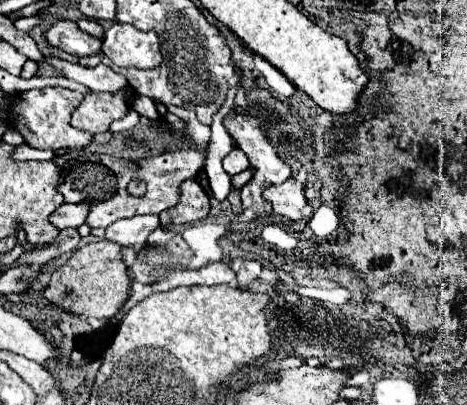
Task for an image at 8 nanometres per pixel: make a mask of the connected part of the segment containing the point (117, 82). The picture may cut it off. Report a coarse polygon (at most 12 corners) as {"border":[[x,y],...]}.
{"border":[[46,61],[62,75],[92,91],[130,89],[126,77],[106,65],[86,69],[62,61]]}

